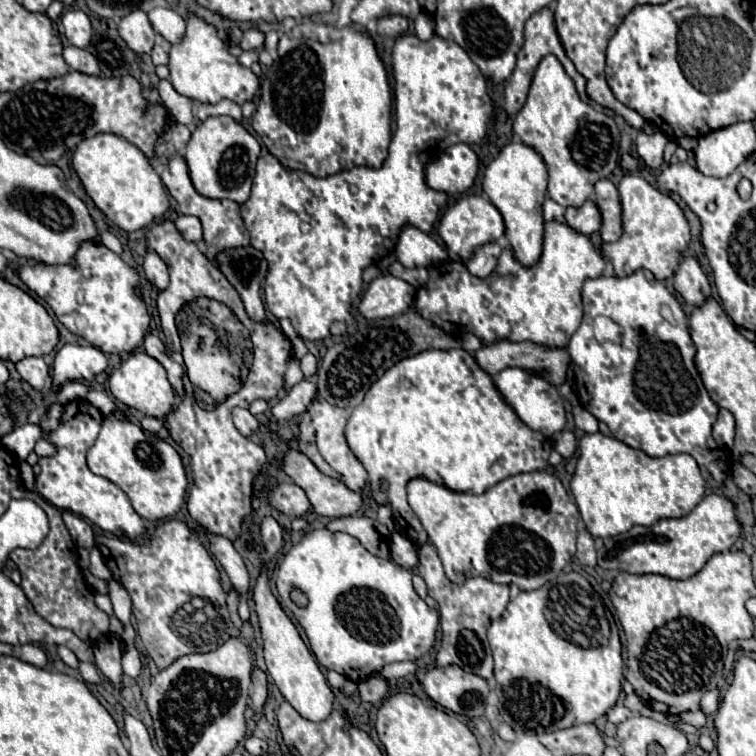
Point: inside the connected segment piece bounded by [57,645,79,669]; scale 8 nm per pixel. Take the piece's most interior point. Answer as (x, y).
(67, 655)

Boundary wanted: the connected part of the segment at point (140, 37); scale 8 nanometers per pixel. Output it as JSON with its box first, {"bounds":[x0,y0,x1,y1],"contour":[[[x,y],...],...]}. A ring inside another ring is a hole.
{"bounds":[119,11,155,53],"contour":[[[133,11],[133,15],[123,17],[119,23],[119,35],[135,53],[151,53],[153,49],[155,33],[147,19],[147,13],[143,11]]]}

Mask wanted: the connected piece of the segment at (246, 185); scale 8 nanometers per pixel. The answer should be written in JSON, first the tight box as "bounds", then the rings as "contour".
{"bounds":[185,117,259,205],"contour":[[[209,117],[193,131],[185,149],[185,161],[191,183],[199,195],[209,199],[231,199],[243,205],[251,195],[253,171],[259,153],[259,141],[249,131],[245,131],[243,125],[229,117]]]}

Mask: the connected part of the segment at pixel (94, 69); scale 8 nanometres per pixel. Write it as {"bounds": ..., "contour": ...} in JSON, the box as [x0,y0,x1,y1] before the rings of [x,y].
{"bounds":[63,45,99,75],"contour":[[[69,45],[69,47],[63,49],[63,59],[67,61],[67,65],[73,71],[79,71],[79,73],[85,73],[85,75],[99,75],[97,59],[89,51],[85,51],[85,49]]]}

